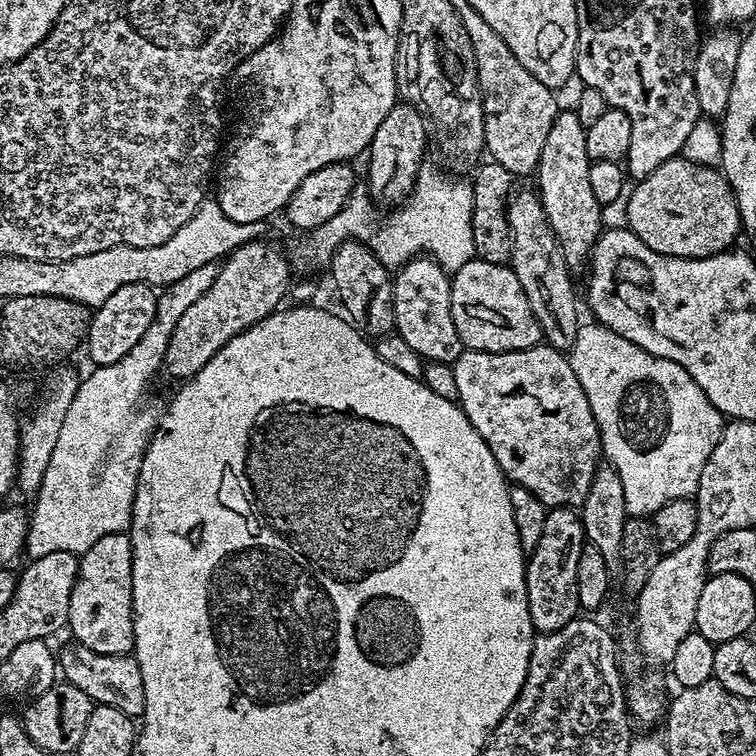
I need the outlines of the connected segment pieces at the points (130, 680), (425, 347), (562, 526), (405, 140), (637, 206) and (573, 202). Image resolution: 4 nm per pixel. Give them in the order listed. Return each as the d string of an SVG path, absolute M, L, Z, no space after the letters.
M75 642L69 645L69 648L59 649L58 652L58 668L67 683L78 686L82 694L92 699L93 705L114 706L114 710L122 710L122 714L127 716L143 717L146 706L146 686L142 682L142 670L138 666L135 655L98 654Z
M416 257L395 273L392 293L397 335L405 338L421 359L429 363L436 361L454 364L465 351L465 347L458 338L457 327L454 326L450 310L452 286L449 273L438 266L431 257Z
M548 508L542 538L527 557L524 569L530 622L537 633L562 630L566 622L577 619L581 611L578 602L578 557L582 554L585 543L579 511L570 508Z
M398 102L392 107L390 114L386 114L386 118L382 118L382 126L378 126L378 130L374 130L374 138L369 142L366 149L366 157L368 156L368 185L366 185L366 191L377 205L399 206L403 204L412 192L412 187L416 185L416 175L420 173L424 162L422 161L424 147L428 144L428 132L424 129L424 120L426 124L425 115L417 105Z
M683 158L667 160L635 187L633 192L631 189L627 193L623 205L624 216L628 219L626 227L658 254L701 260L729 251L735 245L732 243L736 235L741 235L736 197L732 195L732 187L723 171L715 167Z
M575 110L557 111L554 126L546 138L546 146L542 146L542 158L538 169L538 195L542 202L542 210L554 230L564 260L572 270L576 270L580 263L583 265L591 257L592 247L596 245L596 239L602 231L602 206L598 198L594 198L590 187L590 161L586 154L584 130L582 122L578 122Z

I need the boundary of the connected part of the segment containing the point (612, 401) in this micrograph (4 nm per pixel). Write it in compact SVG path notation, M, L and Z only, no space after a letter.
M585 323L578 330L570 353L572 369L578 382L582 382L582 390L586 390L600 432L603 455L622 480L622 498L626 498L629 517L648 518L670 502L695 497L702 466L706 466L706 458L710 458L714 446L718 446L726 418L678 362L658 358L622 338L622 334L591 323Z

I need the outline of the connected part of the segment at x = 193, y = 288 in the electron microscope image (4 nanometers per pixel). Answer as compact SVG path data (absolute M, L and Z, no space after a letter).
M216 264L198 266L198 270L186 274L186 278L178 278L178 282L167 285L157 295L156 313L154 322L150 322L150 330L138 338L130 354L122 354L118 362L93 367L93 372L81 379L78 394L74 394L74 402L70 402L70 410L66 410L66 419L62 422L58 442L54 445L54 454L50 454L50 466L46 466L46 474L35 493L36 505L30 508L26 545L29 557L54 554L58 550L82 554L106 534L129 531L142 456L152 441L152 433L156 431L158 423L158 412L152 409L151 402L144 397L144 391L155 378L156 371L159 373L163 369L168 336L174 326L178 326L178 318L182 318L183 312L198 302L206 290L210 290L216 270Z

